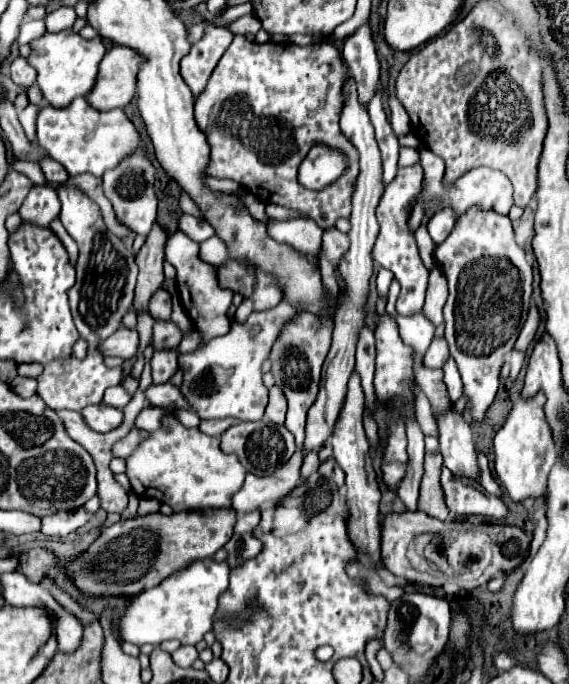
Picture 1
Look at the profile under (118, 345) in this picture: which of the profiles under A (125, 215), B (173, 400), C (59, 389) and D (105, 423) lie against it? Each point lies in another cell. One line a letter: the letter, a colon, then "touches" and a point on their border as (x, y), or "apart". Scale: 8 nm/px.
A: apart
B: apart
C: touches (100, 353)
D: apart

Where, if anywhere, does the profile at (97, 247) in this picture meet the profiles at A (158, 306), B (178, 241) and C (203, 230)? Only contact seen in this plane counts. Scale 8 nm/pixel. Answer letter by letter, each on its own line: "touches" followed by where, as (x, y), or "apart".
A: apart
B: apart
C: apart

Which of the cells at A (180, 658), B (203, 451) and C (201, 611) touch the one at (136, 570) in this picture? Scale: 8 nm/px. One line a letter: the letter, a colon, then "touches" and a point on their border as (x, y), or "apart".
A: apart
B: touches (202, 508)
C: touches (170, 576)

